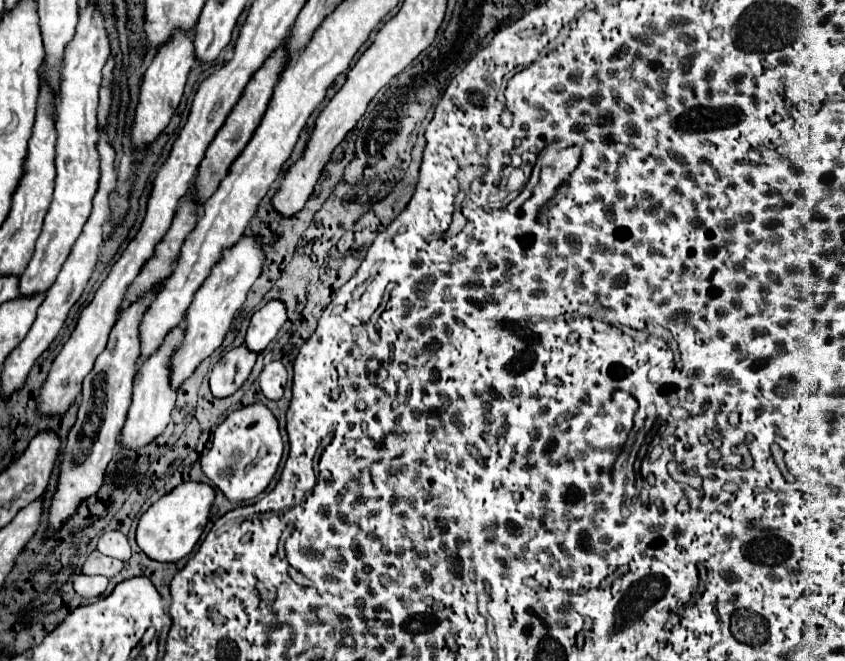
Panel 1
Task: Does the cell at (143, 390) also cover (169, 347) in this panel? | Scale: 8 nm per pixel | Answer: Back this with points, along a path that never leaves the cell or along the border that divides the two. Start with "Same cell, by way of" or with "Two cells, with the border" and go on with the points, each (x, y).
Same cell, by way of (151, 369)

